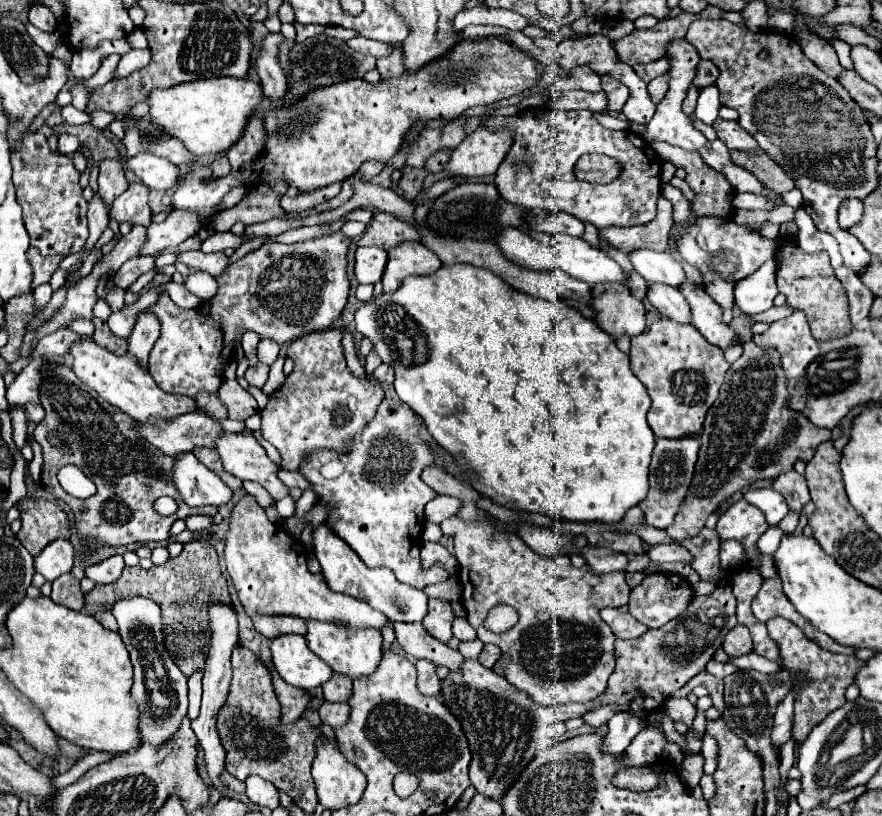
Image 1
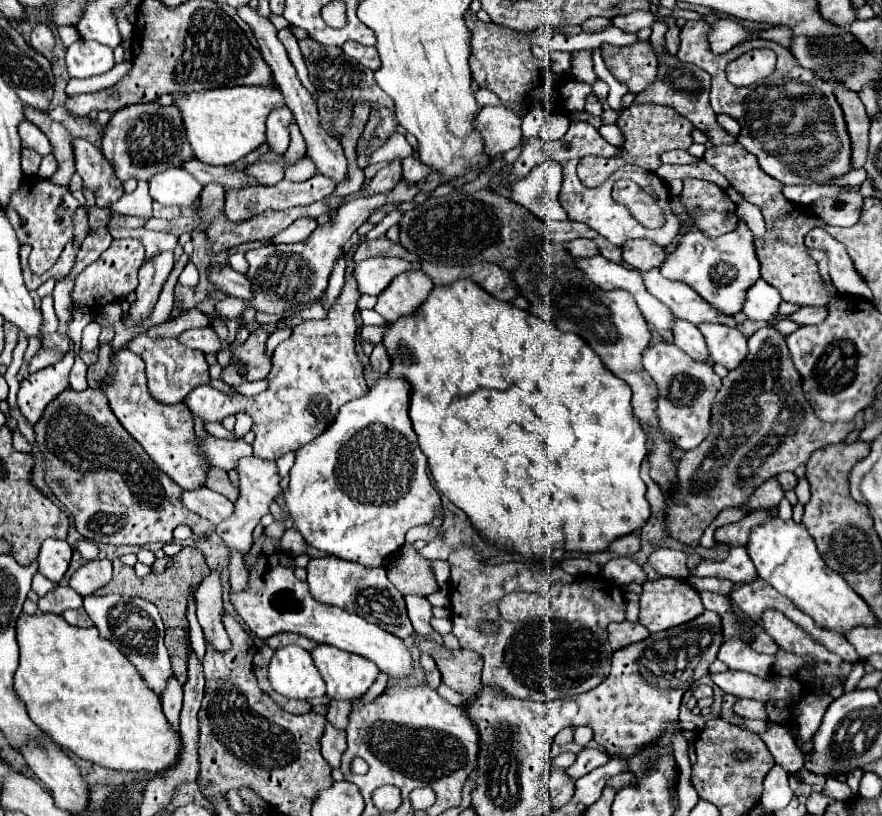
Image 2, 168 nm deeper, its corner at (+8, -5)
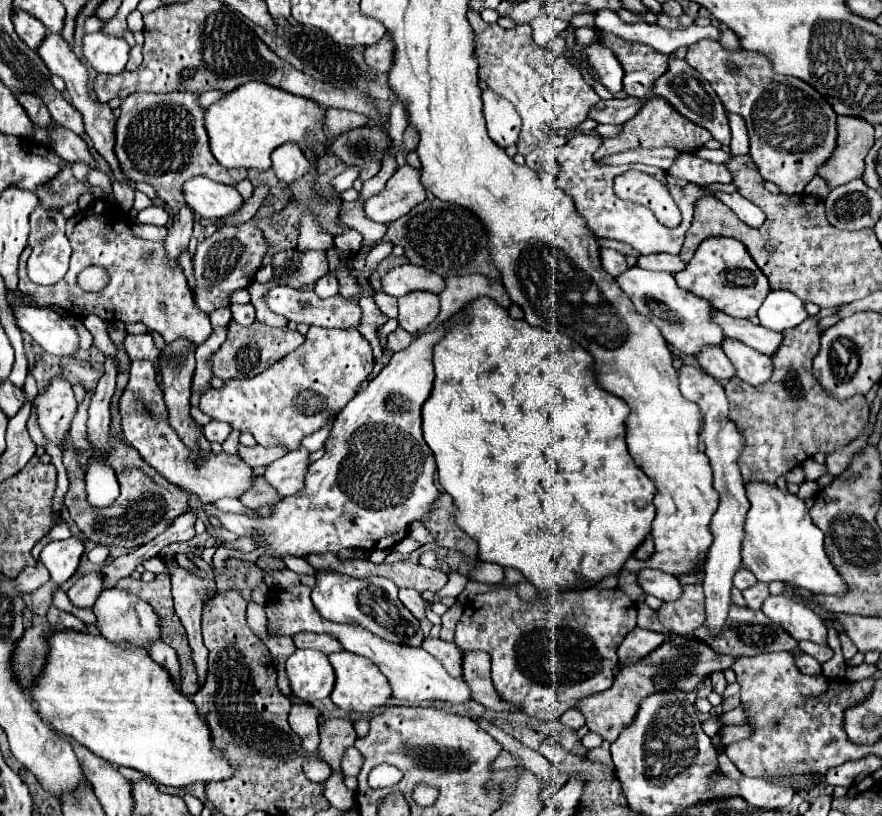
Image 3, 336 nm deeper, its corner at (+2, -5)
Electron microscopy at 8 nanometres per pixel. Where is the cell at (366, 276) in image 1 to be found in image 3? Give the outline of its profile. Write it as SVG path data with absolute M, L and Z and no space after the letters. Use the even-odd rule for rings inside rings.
M408 263L386 273L382 279L382 287L384 293L392 297L402 297L412 291L428 291L438 295L444 289L444 279L436 273L430 273L428 269Z

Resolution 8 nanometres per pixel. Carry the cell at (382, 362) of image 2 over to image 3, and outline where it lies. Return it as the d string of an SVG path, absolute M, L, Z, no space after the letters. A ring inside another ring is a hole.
M398 325L398 327L396 327L396 331L388 335L388 349L392 349L392 351L406 349L406 347L412 343L412 339L414 339L414 337L412 337L410 333L406 333L406 331Z

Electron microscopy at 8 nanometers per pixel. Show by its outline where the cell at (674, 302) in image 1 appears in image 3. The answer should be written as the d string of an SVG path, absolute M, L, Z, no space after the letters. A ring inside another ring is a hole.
M706 347L698 353L696 361L700 363L700 367L712 375L718 381L724 379L732 379L734 377L734 365L730 363L730 359L722 353L722 349L714 349L714 347Z

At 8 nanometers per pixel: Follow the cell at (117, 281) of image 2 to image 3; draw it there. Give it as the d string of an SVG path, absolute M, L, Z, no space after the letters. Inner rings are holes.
M110 201L94 203L92 207L78 211L68 219L68 241L72 245L72 261L66 277L56 285L34 285L26 275L26 261L32 253L26 247L20 255L20 285L18 291L24 297L30 297L36 305L56 305L66 309L76 317L98 315L102 321L122 321L122 323L144 323L146 327L158 331L166 341L174 341L178 337L186 337L192 343L202 343L210 333L210 319L198 311L192 301L192 293L188 289L186 275L182 267L174 261L168 263L166 249L162 243L140 239L130 229L130 219L124 211ZM152 255L152 259L150 259ZM98 265L108 269L110 283L100 293L88 293L78 287L76 277L84 267Z

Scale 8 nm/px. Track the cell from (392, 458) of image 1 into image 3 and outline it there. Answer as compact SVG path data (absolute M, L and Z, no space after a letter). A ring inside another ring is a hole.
M458 311L450 319L442 321L434 331L416 337L406 349L394 353L390 363L380 371L380 375L374 377L368 383L368 387L360 389L350 403L346 403L346 409L338 413L334 421L334 429L328 441L324 443L326 455L310 465L306 475L306 487L300 493L282 499L276 507L272 507L272 513L264 519L238 515L238 513L224 513L208 503L204 505L206 513L216 515L224 529L240 537L260 535L262 541L260 545L256 545L256 549L260 547L266 549L260 557L274 557L274 559L284 559L288 555L308 557L312 553L338 553L342 549L374 551L374 549L390 549L396 543L400 543L408 535L408 525L416 519L422 519L430 511L430 505L438 499L438 487L432 481L436 465L430 447L422 439L420 409L432 391L434 345L448 333L454 321L466 323L468 317L464 311ZM386 405L396 405L396 413L388 411Z

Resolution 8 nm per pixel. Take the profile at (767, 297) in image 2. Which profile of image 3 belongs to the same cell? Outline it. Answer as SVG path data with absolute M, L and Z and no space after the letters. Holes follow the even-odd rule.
M770 291L758 309L760 325L780 333L800 325L806 321L806 317L808 313L804 309L804 303L790 291Z

